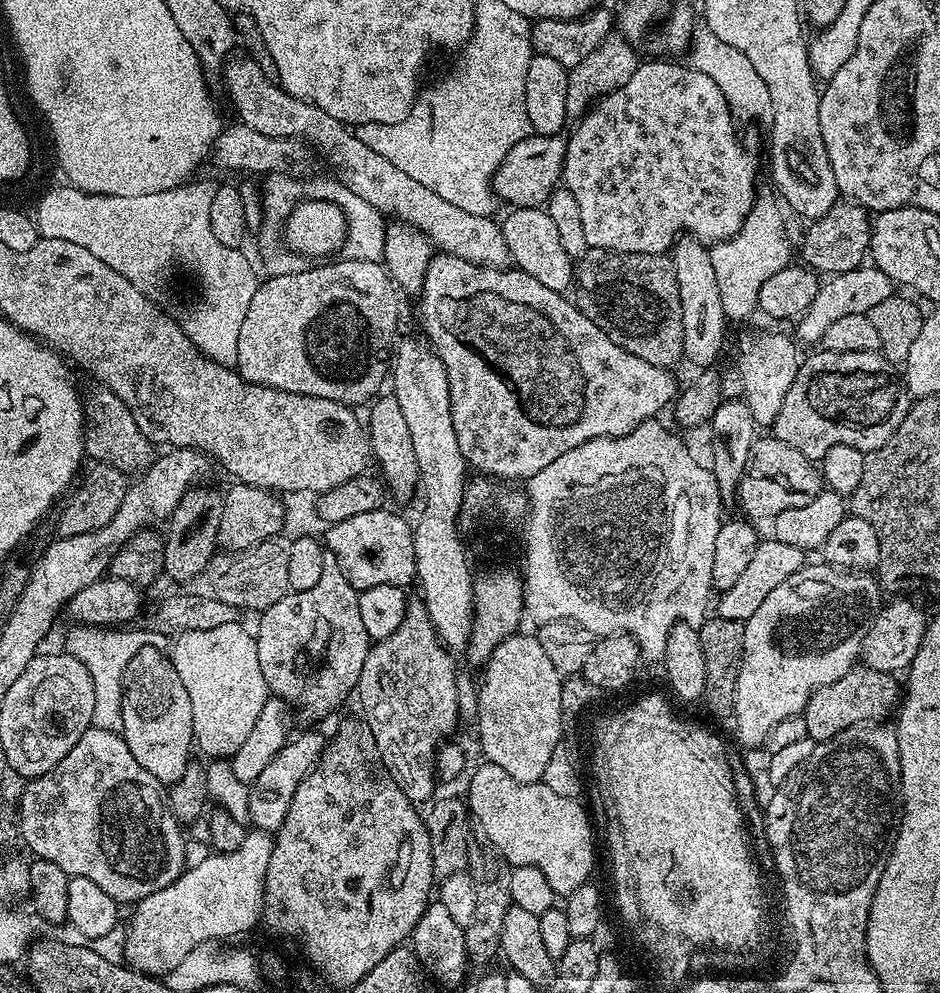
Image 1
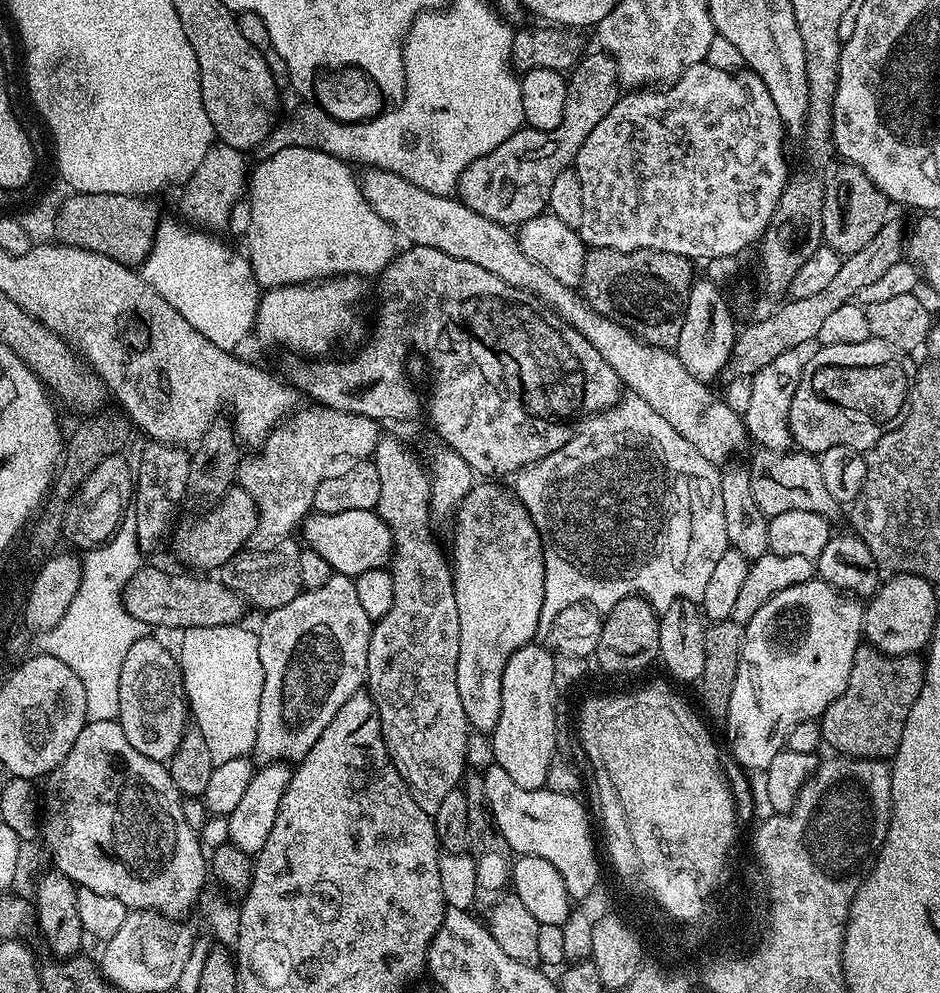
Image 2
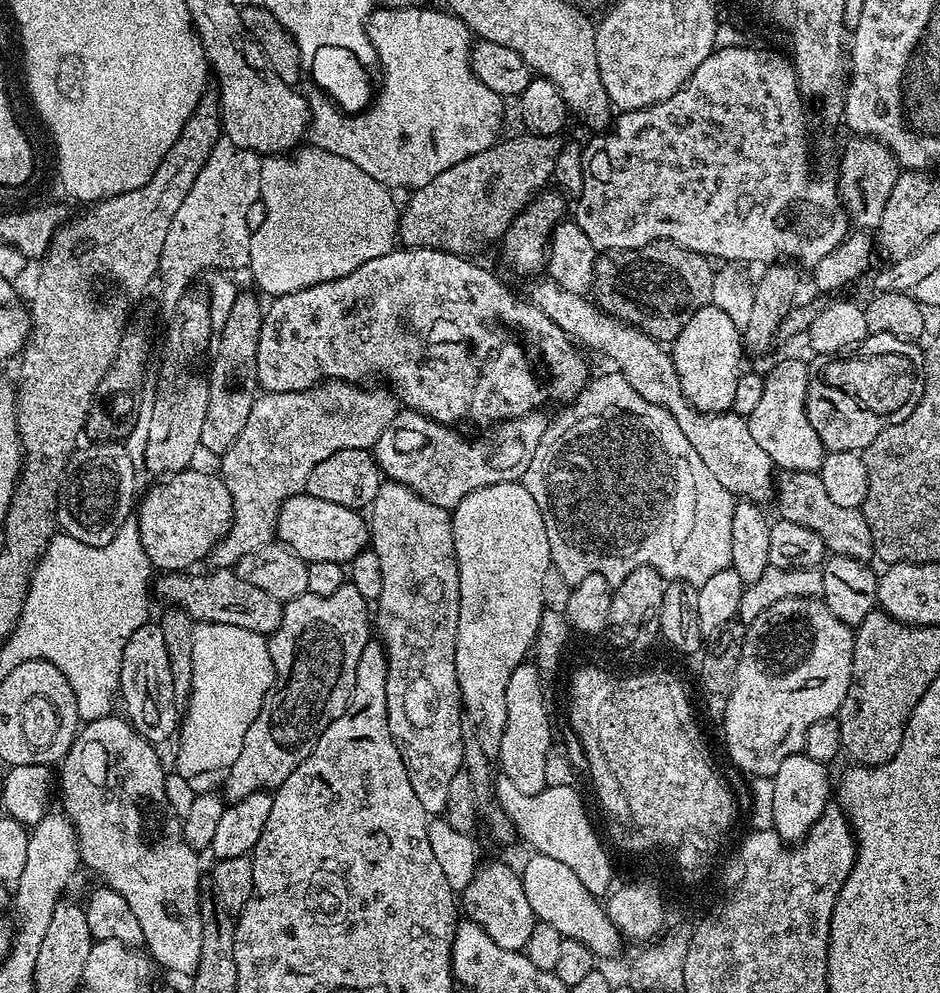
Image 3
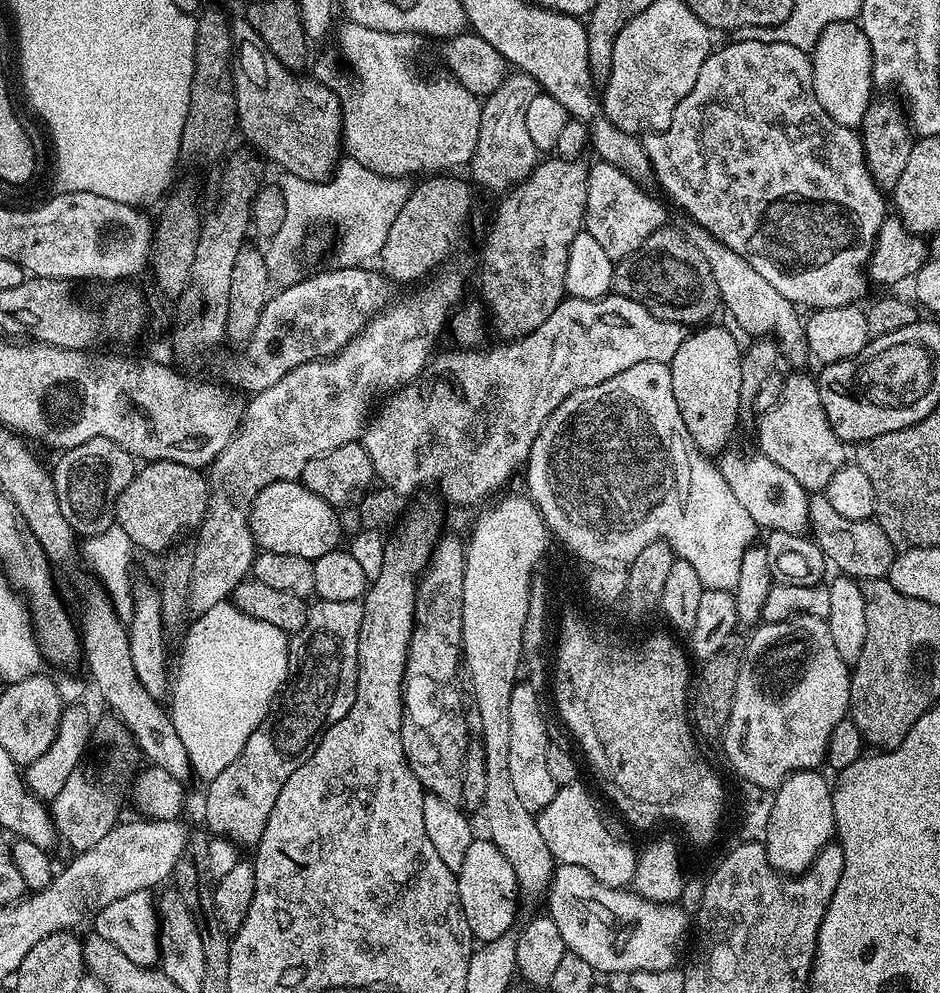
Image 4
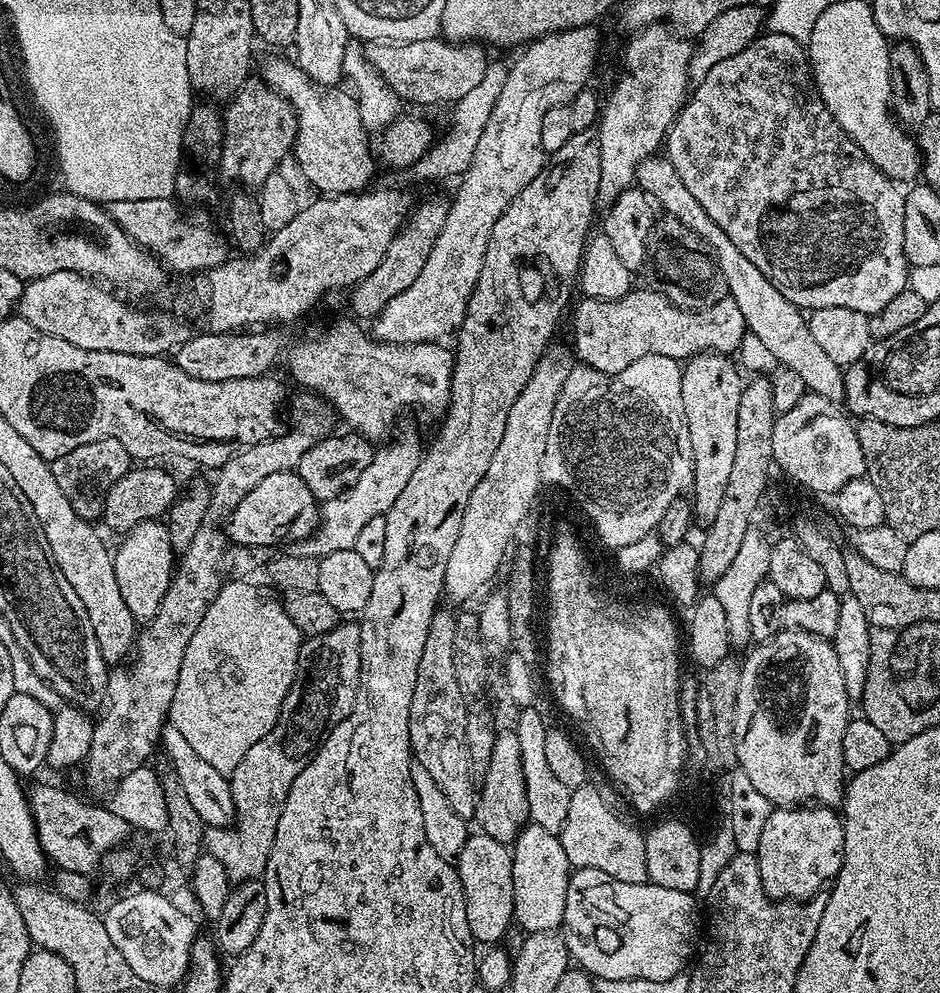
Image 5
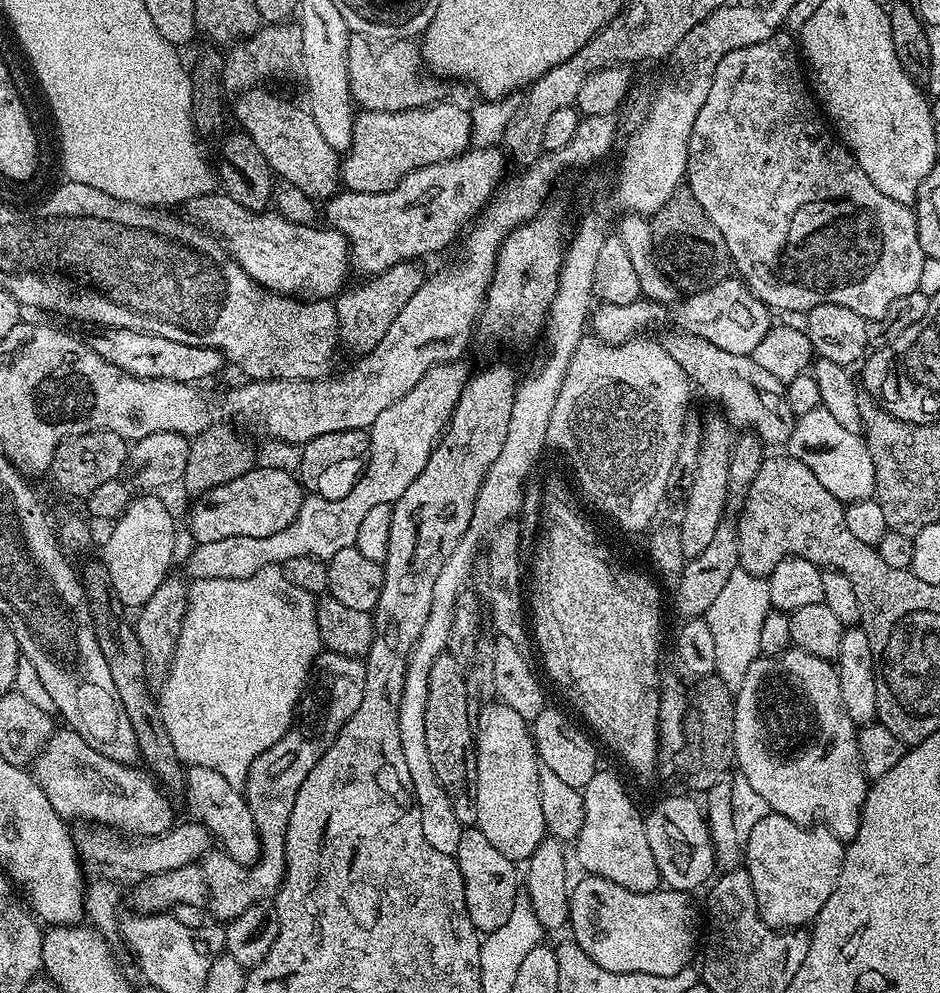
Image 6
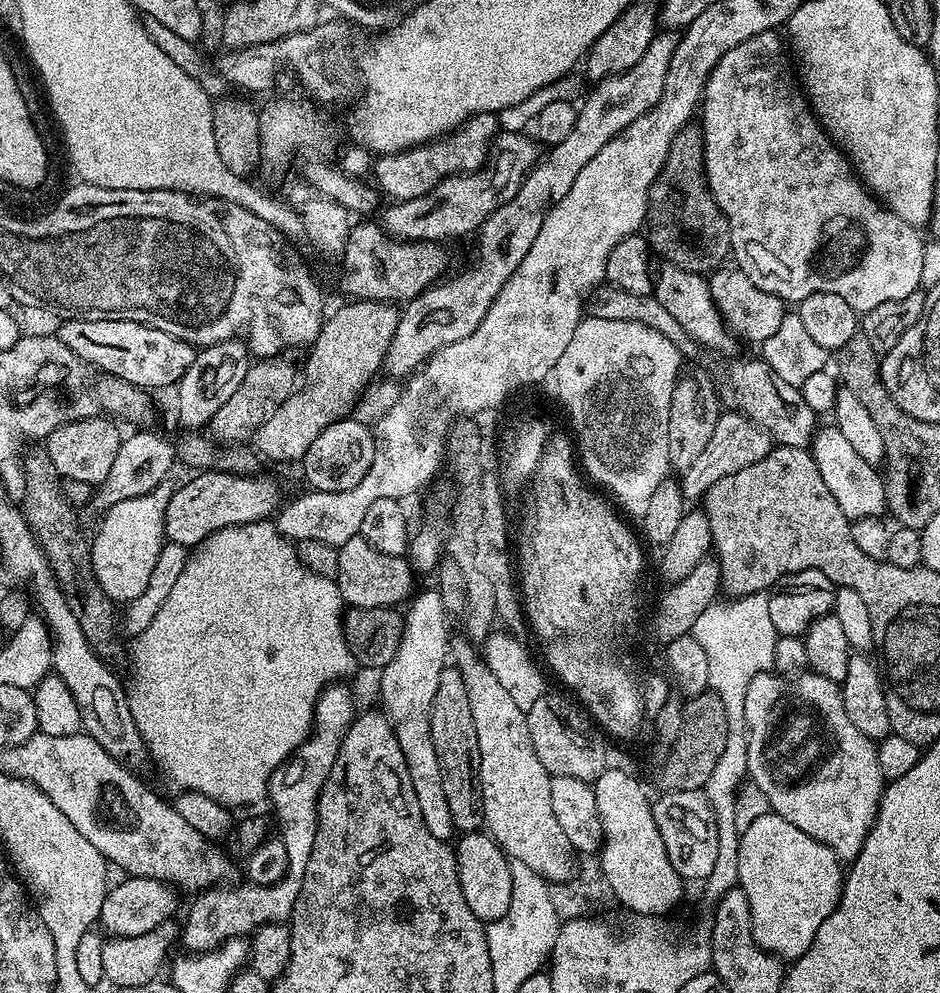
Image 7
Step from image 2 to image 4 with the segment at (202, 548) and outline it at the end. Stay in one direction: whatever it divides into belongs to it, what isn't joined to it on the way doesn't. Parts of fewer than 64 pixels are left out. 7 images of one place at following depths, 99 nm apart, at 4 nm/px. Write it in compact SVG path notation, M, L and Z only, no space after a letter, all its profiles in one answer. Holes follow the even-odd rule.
M169 460L149 461L118 496L116 524L126 531L133 547L161 555L177 541L179 532L199 529L208 512L209 491L208 476L201 469Z

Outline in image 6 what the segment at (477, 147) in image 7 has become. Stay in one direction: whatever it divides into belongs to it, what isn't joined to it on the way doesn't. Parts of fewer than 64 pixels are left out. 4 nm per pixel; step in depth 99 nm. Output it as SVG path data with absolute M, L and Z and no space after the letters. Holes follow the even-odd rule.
M449 102L401 112L361 111L354 122L352 145L343 153L340 180L350 192L385 192L406 174L434 162L446 162L469 151L472 141L472 113Z

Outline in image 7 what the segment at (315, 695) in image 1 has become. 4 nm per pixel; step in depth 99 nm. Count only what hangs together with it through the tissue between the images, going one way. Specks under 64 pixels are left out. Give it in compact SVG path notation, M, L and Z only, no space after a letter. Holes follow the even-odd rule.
M333 682L320 691L316 699L316 710L312 713L312 735L300 745L295 754L273 770L268 780L267 799L272 800L272 808L276 811L276 820L280 823L278 836L284 842L288 859L284 877L276 884L269 885L243 882L233 888L205 888L193 899L196 901L188 908L188 921L184 926L182 924L182 942L184 938L184 944L188 947L185 949L189 953L210 952L230 938L251 937L261 924L282 924L291 917L298 890L302 890L302 878L310 850L314 850L316 803L334 766L334 758L338 758L340 743L354 719L352 692L346 685L344 682Z

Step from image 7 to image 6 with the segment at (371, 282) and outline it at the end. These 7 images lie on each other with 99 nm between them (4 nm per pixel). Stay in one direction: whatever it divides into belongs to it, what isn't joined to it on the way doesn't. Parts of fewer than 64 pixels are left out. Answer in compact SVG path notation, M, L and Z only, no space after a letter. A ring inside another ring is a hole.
M220 190L190 198L186 205L186 216L200 227L207 228L252 280L277 294L335 298L349 283L348 240L331 226L312 228L316 226L311 223L295 224L276 210L247 212L242 206L238 206L238 202L234 202L234 198Z

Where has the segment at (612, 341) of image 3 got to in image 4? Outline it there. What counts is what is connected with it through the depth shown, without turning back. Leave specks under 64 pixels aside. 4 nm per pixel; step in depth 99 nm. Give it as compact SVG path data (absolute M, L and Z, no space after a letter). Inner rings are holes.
M728 450L719 457L718 471L726 478L726 486L734 490L734 498L738 498L742 510L750 514L757 529L768 532L786 532L788 534L804 534L808 527L808 501L810 493L793 478L782 466L770 462L763 454L747 456L744 452Z

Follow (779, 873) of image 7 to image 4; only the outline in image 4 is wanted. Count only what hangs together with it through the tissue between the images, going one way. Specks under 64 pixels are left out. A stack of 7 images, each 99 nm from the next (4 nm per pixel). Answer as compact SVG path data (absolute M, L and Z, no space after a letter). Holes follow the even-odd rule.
M805 770L790 774L780 787L775 789L773 810L763 841L770 866L786 876L798 876L812 867L820 857L820 851L833 843L836 835L834 806L832 805L833 785L820 770Z

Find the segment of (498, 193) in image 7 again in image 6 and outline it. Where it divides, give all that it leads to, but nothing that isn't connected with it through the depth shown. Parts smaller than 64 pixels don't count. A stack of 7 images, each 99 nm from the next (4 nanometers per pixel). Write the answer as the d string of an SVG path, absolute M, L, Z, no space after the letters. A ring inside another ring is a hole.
M473 147L452 160L434 162L434 166L422 166L406 174L398 186L385 192L337 191L323 205L325 208L322 208L322 212L328 215L327 223L348 240L350 260L355 271L357 268L360 272L368 272L364 274L384 272L395 264L416 262L421 259L419 256L440 252L460 231L463 233L464 223L471 216L477 217L501 187L500 179L507 164L510 164L509 157L499 147Z

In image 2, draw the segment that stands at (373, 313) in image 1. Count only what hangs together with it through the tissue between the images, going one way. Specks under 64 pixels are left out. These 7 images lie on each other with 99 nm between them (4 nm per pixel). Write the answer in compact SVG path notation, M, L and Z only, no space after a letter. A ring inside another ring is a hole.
M346 275L267 289L257 306L254 336L264 344L273 344L288 352L313 352L316 358L331 353L328 351L335 346L336 340L340 340L344 348L351 344L363 345L366 340L364 320L356 307L363 302L368 284L363 276Z

